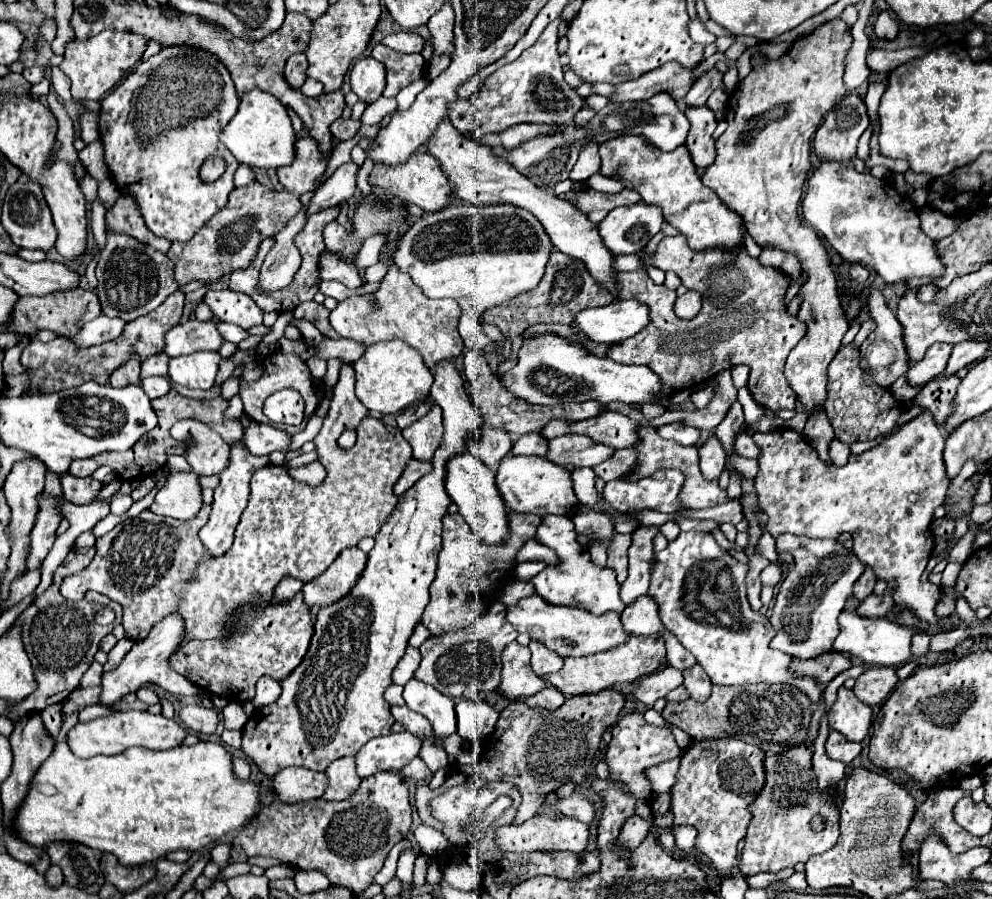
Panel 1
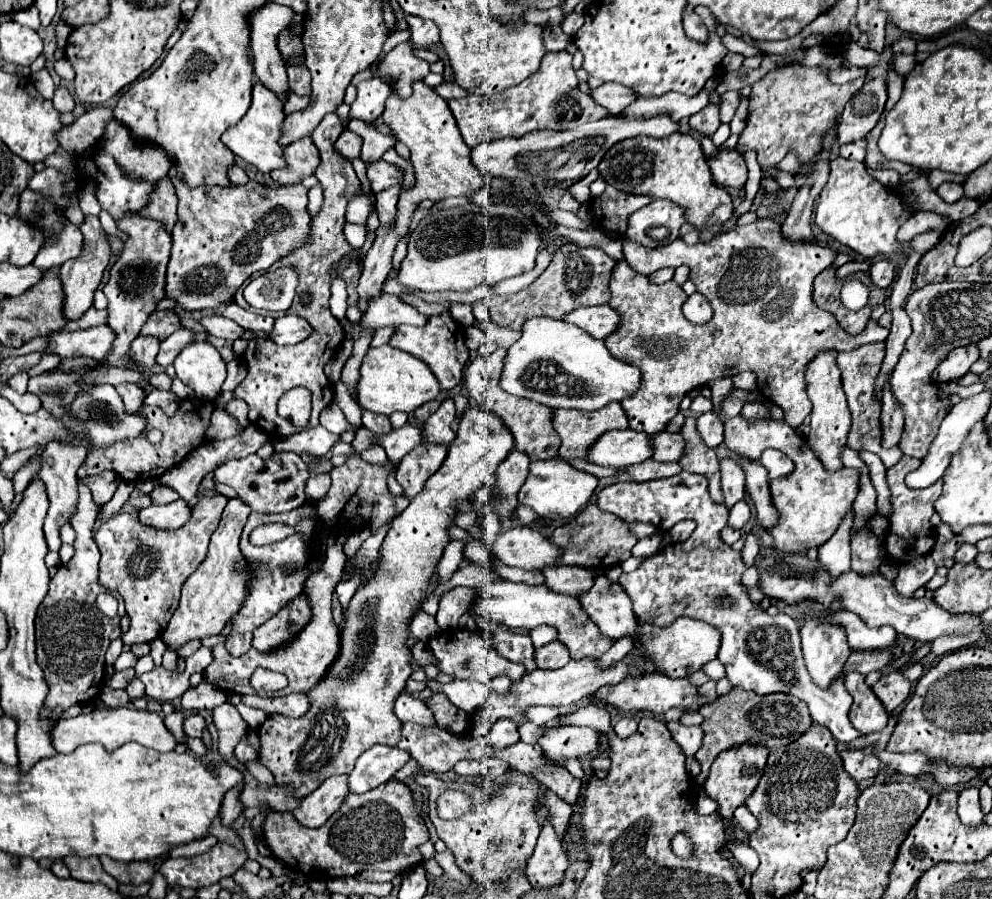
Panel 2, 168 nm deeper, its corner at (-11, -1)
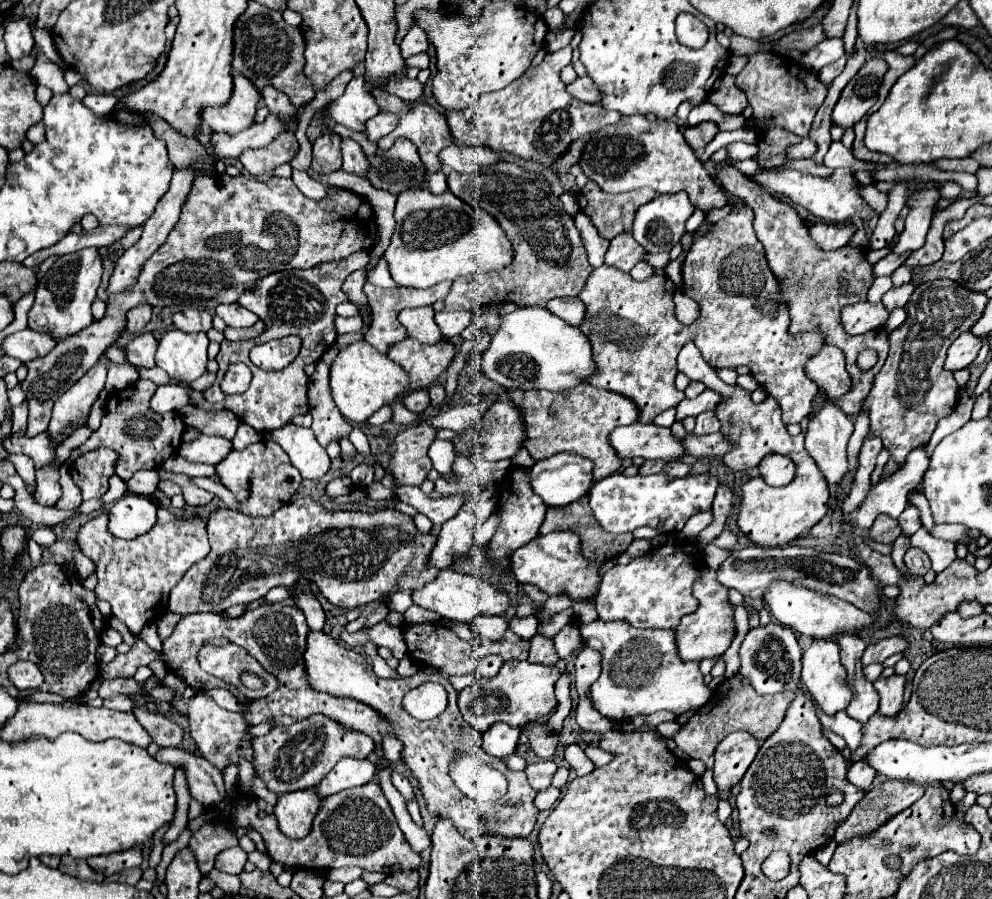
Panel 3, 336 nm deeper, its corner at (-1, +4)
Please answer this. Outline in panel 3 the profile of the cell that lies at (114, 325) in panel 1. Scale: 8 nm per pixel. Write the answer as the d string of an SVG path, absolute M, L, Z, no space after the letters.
M25 328L21 332L7 336L5 342L1 344L1 348L5 350L7 356L19 358L23 362L31 362L31 360L51 352L51 348L55 348L55 344L57 344L57 340L51 340L51 336L47 336L47 332L33 332L31 328Z

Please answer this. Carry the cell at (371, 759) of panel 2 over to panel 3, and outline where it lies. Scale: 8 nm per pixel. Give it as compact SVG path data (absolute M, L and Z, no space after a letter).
M343 758L321 780L321 784L317 786L317 792L319 792L321 798L325 798L325 796L331 796L331 794L347 790L347 788L363 786L363 784L371 782L371 778L375 776L375 772L377 772L377 764L371 762L369 758L363 758L363 760Z

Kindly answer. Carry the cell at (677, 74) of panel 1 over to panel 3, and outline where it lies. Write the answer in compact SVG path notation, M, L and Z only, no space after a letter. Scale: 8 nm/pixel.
M589 76L577 78L573 84L567 86L567 90L569 90L571 96L575 96L581 102L599 104L599 88L595 88L595 82Z

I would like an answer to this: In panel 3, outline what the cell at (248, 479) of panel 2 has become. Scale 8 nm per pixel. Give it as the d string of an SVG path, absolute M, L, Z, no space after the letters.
M263 440L247 446L245 450L231 450L225 460L215 466L221 484L237 498L237 512L247 516L271 516L283 504L291 502L291 496L301 484L299 470L287 460L287 454L279 444Z

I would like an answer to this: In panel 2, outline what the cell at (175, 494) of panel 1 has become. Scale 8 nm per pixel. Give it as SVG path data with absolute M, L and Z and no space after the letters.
M183 499L169 505L149 505L139 511L139 521L153 529L179 529L189 519L189 507Z

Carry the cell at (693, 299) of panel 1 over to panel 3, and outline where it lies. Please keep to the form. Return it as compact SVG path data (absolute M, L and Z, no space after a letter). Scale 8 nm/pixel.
M677 290L675 292L675 312L677 312L677 320L681 324L693 324L699 318L699 304L689 298L685 292Z

